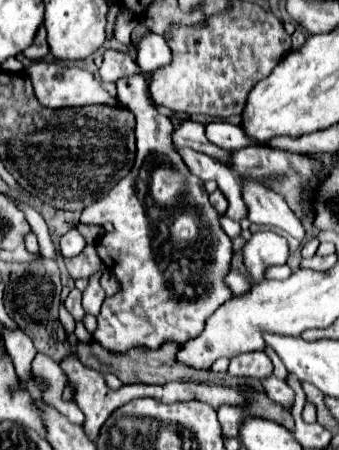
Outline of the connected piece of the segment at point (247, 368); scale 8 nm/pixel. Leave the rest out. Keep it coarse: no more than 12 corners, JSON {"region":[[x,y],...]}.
{"region":[[264,350],[236,356],[230,374],[268,378],[274,370]]}

